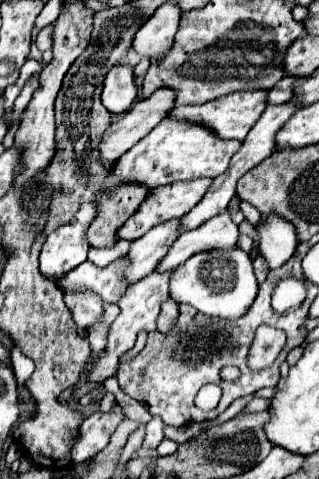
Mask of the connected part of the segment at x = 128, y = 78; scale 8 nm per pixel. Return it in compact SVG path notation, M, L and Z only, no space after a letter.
M113 67L105 77L101 101L111 113L125 113L137 97L137 85L129 67Z

